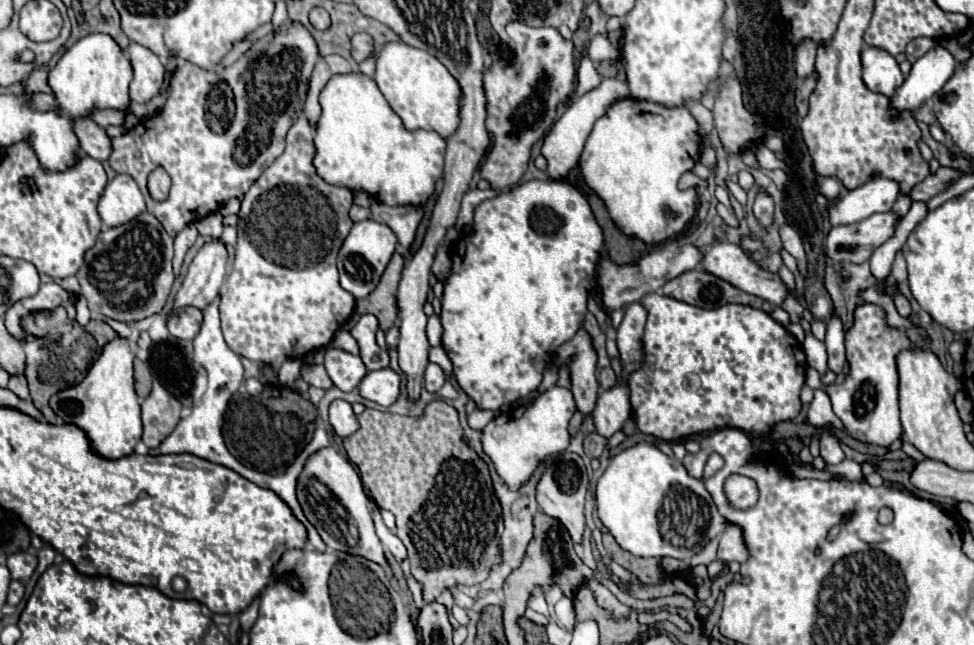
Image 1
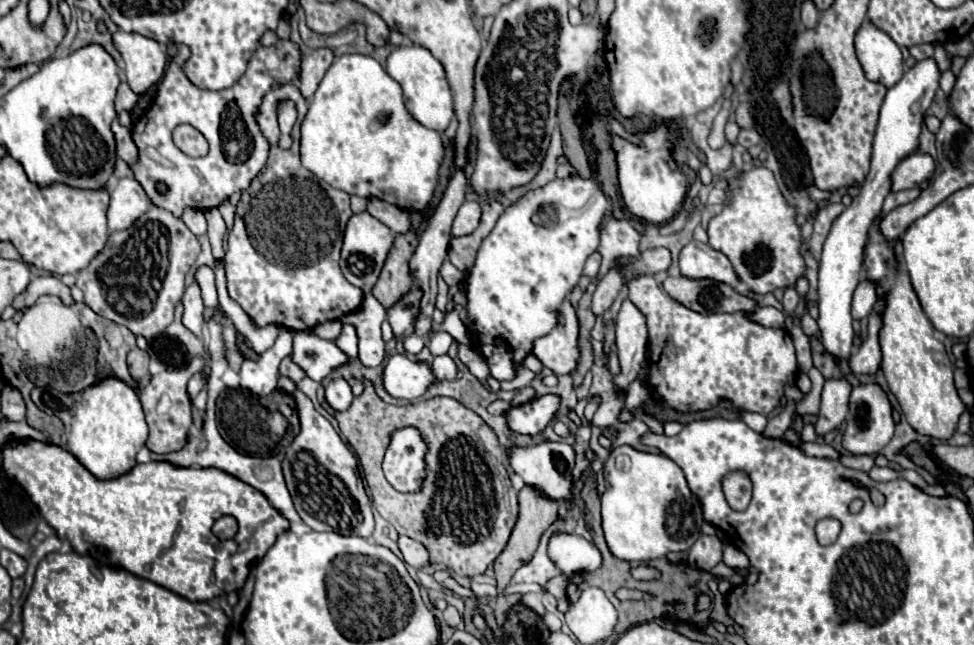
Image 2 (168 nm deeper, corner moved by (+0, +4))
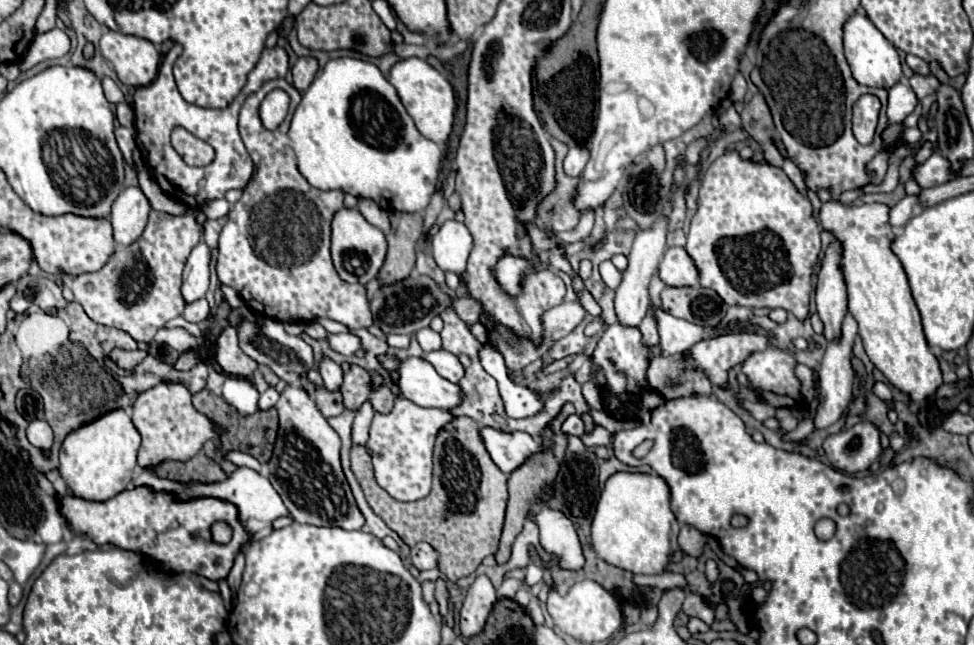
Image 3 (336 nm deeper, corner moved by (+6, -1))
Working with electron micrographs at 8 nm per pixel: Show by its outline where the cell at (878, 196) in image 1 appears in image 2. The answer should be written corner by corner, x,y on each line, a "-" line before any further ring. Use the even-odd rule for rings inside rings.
916,153
906,157
898,163
898,167
892,171
892,191
902,191
910,187
918,187
924,179
930,179
934,173
934,159
924,153

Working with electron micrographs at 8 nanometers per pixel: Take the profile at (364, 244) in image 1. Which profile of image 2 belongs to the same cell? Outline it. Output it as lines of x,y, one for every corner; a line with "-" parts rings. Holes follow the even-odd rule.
368,211
360,213
360,215
352,215
346,231
344,231
344,245
342,245
342,259
340,259
340,269
342,275
346,277
348,283
360,287
364,293
368,293
368,289
374,287
380,269
386,261
386,255
394,243
396,235
378,219
374,219

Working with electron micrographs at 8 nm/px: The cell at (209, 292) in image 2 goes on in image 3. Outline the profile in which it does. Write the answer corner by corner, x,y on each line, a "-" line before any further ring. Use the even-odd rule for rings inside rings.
200,298
200,300
190,302
190,304
186,306
186,310
182,312
182,318
188,320
188,322
202,322
202,320
208,318
208,314
210,314
208,302
206,302
206,298

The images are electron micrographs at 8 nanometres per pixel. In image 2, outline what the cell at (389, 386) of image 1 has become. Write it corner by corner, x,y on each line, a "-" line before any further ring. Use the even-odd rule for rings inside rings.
394,355
388,359
382,371
384,389
398,399
418,399
436,381
430,365
414,361
406,355

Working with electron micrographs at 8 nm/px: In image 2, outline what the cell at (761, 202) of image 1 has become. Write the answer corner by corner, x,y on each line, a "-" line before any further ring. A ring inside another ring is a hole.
746,167
740,177
730,179
728,203
724,211
710,221
708,237
710,245
732,261
740,281
754,293
764,295
776,287
790,287
804,275
796,211
784,201
774,175
764,167

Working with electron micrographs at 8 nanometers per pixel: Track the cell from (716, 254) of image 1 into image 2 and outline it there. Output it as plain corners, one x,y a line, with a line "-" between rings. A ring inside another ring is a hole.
690,241
682,251
680,251
680,271
684,277
692,279
714,279
722,281
726,285
740,285
740,279
730,263
730,259
712,249
706,243
700,241

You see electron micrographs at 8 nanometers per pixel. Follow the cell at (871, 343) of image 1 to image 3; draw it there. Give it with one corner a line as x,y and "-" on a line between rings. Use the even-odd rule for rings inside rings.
860,422
848,430
828,436
822,448
836,470
846,474
866,472
882,452
880,432
874,424

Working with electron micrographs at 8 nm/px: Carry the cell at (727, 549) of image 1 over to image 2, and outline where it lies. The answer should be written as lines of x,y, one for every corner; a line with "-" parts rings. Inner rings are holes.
700,535
698,541
694,543
694,547
690,549
688,557
692,557
694,567
710,571
712,567
716,567
722,561
722,551
724,551
722,539

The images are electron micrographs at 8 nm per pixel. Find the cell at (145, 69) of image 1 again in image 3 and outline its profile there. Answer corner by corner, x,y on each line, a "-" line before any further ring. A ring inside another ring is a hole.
106,30
100,40
100,50
126,86
150,84
160,66
160,53
154,44
138,36

